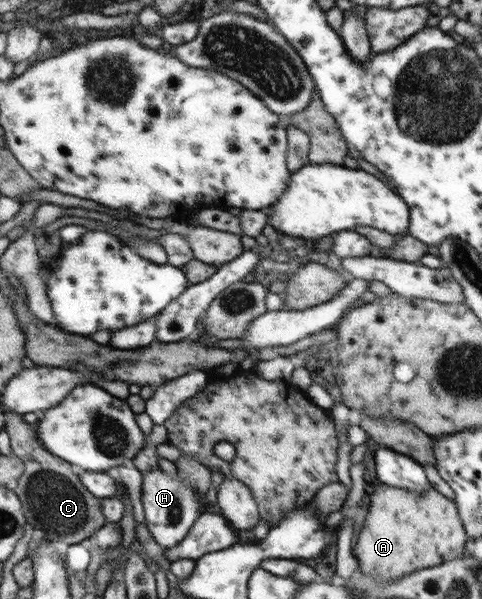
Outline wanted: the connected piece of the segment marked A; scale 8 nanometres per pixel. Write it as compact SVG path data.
M384 483L369 487L368 492L368 511L351 552L357 559L359 570L369 575L376 583L402 579L413 571L441 565L463 555L466 539L464 524L458 515L457 505L448 497L442 496L441 492L429 487L425 493L416 493L399 487L390 487Z

